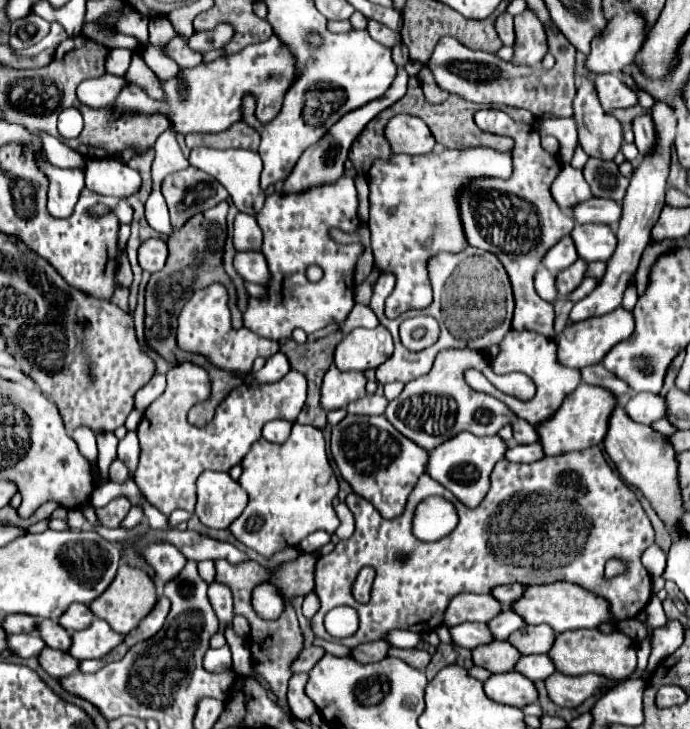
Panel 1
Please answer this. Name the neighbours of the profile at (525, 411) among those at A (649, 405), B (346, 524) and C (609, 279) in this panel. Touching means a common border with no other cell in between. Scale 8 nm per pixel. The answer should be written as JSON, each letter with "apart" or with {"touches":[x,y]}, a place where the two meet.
{"A":"apart","B":"apart","C":"apart"}

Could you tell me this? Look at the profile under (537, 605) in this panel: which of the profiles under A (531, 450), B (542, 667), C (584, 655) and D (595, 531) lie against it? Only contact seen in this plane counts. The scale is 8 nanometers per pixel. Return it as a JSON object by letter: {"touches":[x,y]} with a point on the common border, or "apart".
{"A":"apart","B":"apart","C":{"touches":[576,629]},"D":{"touches":[591,593]}}

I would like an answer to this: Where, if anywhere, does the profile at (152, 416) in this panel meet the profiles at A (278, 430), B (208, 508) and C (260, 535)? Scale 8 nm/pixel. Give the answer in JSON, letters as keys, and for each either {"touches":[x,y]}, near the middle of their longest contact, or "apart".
{"A":{"touches":[274,419]},"B":{"touches":[196,485]},"C":{"touches":[248,451]}}

